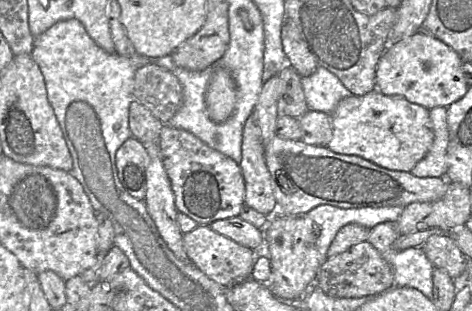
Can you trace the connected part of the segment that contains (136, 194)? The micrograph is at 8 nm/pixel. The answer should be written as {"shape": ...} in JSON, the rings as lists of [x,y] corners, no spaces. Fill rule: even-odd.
{"shape":[[[131,137],[118,148],[115,160],[118,177],[124,189],[134,198],[144,201],[150,162],[145,146]]]}

